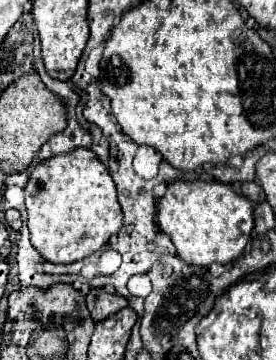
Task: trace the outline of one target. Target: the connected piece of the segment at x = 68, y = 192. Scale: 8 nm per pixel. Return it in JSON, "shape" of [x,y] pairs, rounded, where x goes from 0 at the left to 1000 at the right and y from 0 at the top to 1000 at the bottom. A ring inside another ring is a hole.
{"shape":[[[275,411],[130,456],[101,489],[87,550],[116,683],[196,733],[283,728],[341,706],[449,622],[413,500],[326,411]]]}

